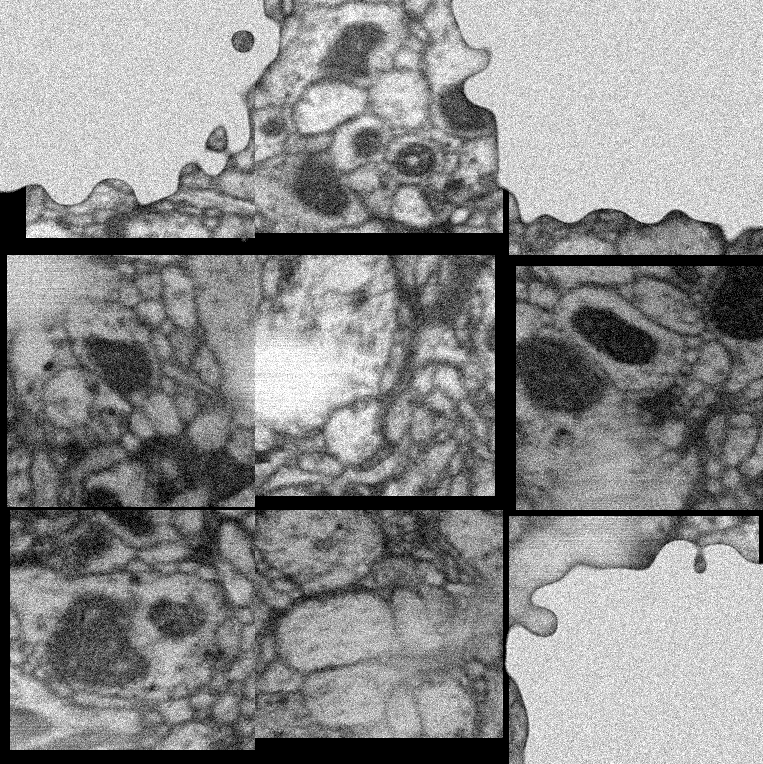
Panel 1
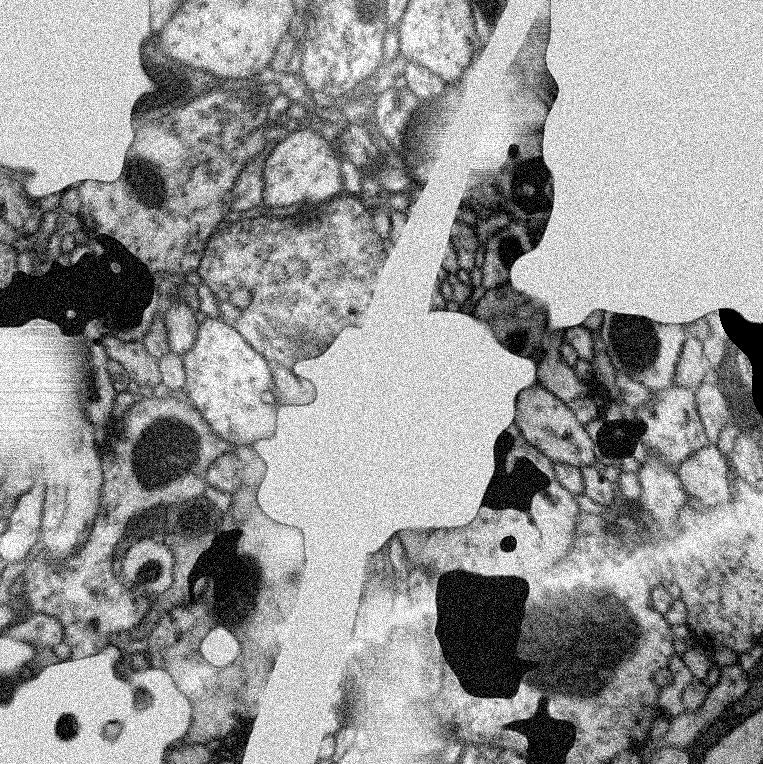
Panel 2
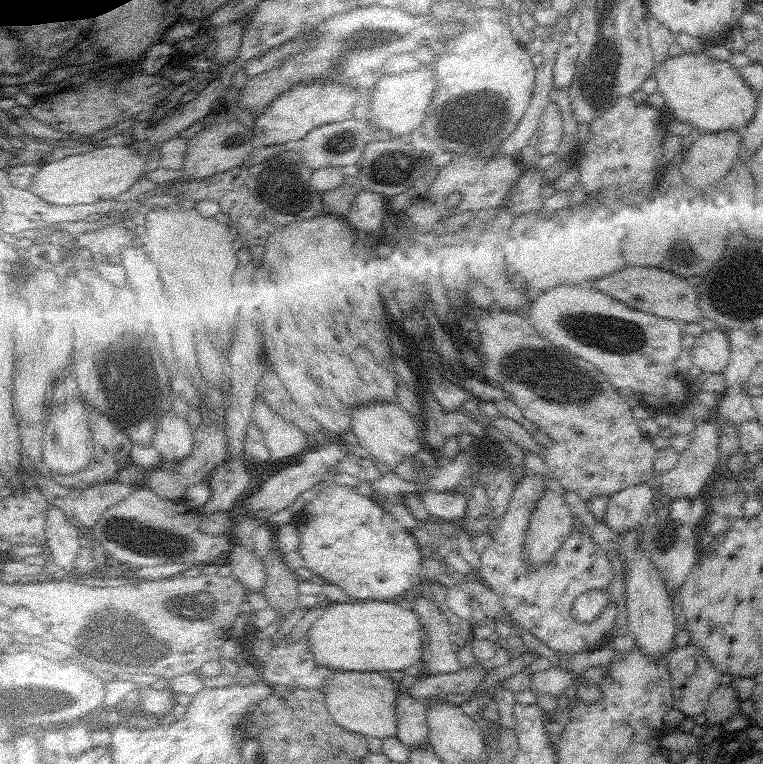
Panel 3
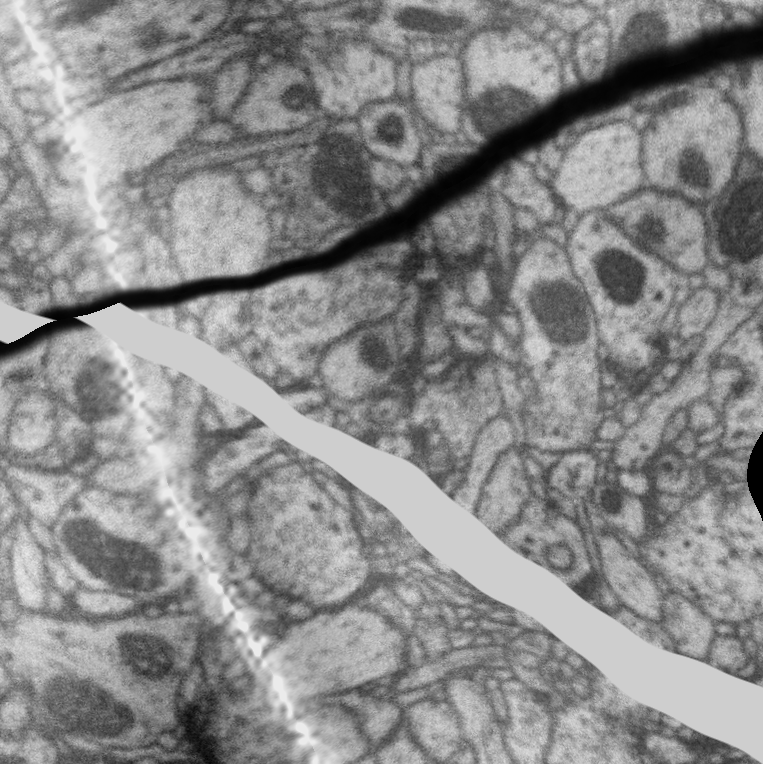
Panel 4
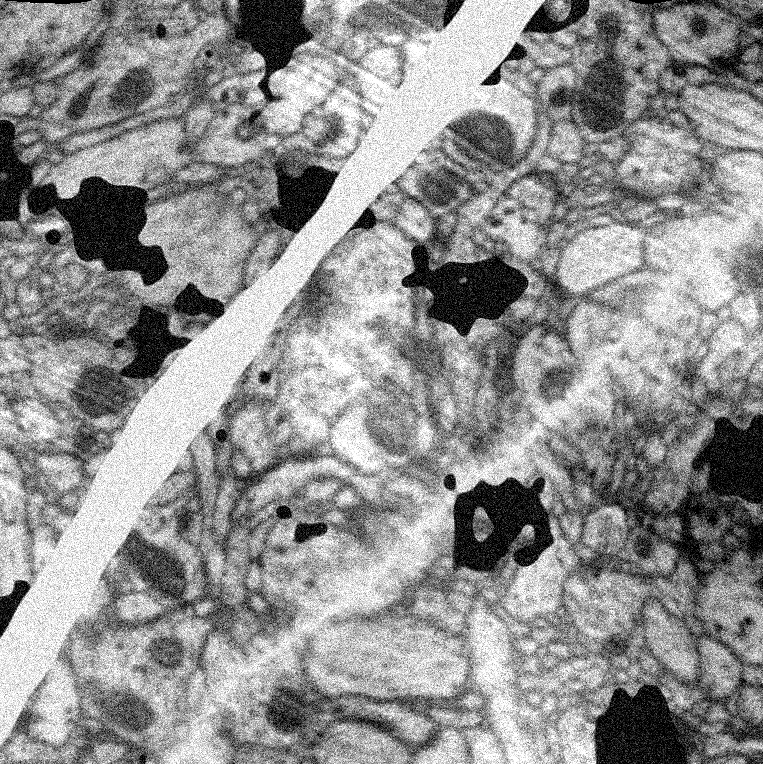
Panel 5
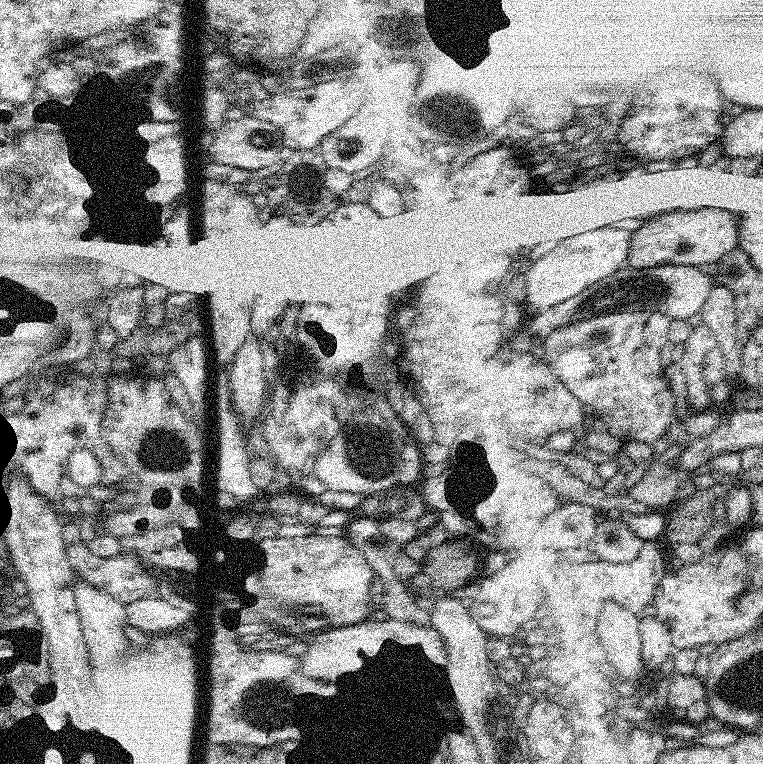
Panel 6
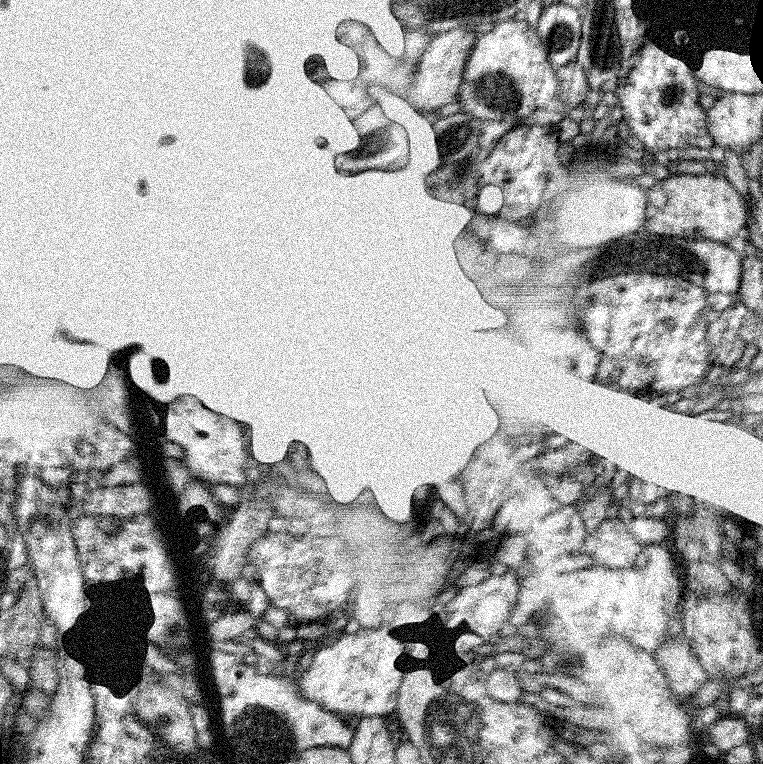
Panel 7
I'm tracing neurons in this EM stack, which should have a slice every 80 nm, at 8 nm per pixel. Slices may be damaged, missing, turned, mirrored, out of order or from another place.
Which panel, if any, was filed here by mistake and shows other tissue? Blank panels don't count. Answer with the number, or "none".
2

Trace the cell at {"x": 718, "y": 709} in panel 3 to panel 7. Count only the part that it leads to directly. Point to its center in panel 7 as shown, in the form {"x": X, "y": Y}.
{"x": 726, "y": 734}

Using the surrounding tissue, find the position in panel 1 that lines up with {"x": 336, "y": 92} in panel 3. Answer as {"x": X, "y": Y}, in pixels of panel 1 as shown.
{"x": 354, "y": 84}

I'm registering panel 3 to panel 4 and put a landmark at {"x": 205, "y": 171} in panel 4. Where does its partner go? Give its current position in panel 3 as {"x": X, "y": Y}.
{"x": 168, "y": 199}

